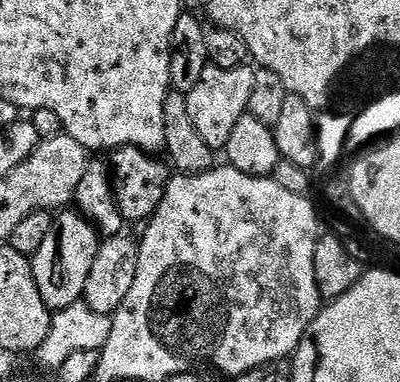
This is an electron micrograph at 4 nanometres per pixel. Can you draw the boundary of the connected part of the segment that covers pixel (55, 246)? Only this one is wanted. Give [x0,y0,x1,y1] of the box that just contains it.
[32,210,99,312]

